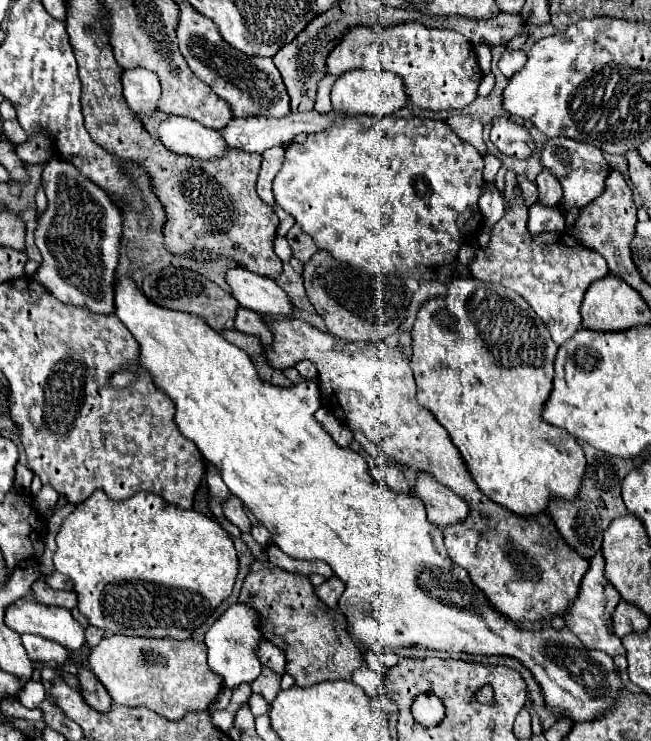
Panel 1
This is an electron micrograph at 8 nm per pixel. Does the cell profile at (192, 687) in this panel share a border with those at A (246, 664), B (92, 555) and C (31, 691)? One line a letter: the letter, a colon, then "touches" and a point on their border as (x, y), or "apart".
A: touches (209, 664)
B: touches (149, 637)
C: apart

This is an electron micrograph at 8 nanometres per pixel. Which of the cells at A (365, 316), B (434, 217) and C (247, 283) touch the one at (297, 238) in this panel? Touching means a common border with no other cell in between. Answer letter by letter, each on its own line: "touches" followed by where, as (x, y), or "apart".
A: touches (311, 256)
B: touches (307, 235)
C: apart

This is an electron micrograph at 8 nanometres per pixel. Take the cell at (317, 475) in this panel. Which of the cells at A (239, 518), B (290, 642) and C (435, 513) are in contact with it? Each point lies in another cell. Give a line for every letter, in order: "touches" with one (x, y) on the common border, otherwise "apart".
A: touches (240, 500)
B: touches (346, 620)
C: touches (425, 510)

